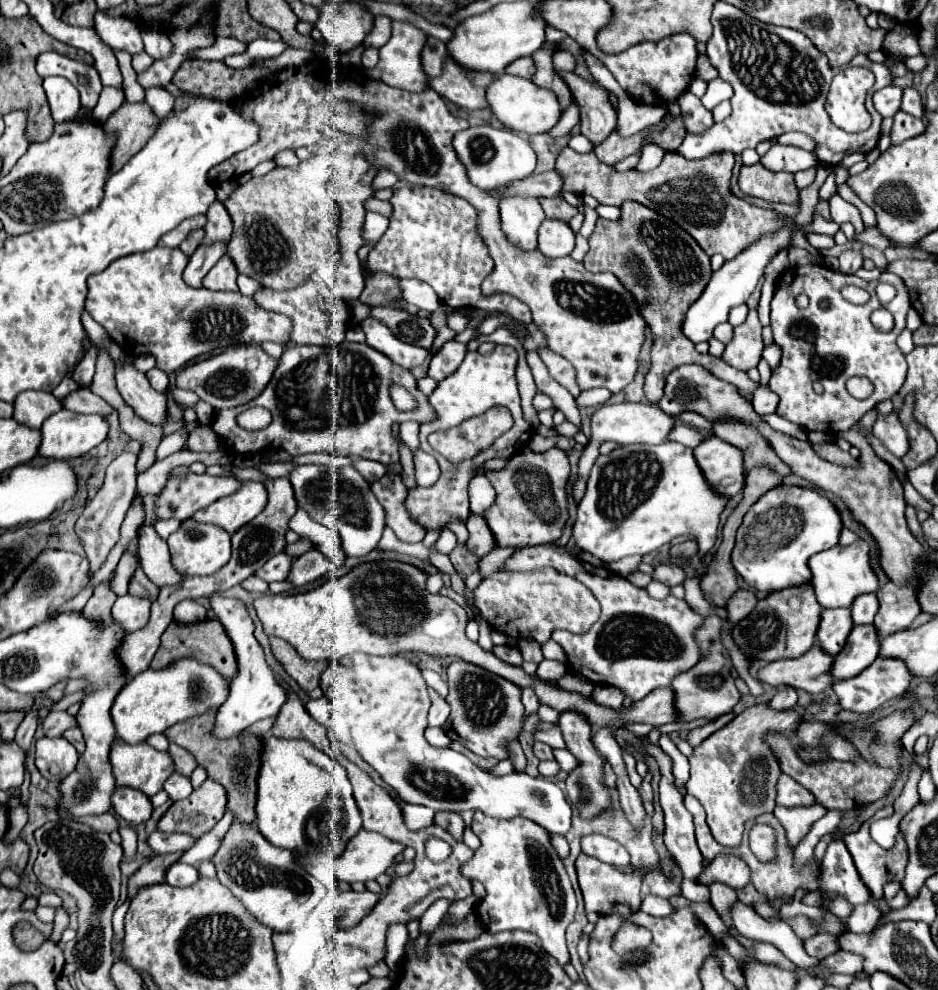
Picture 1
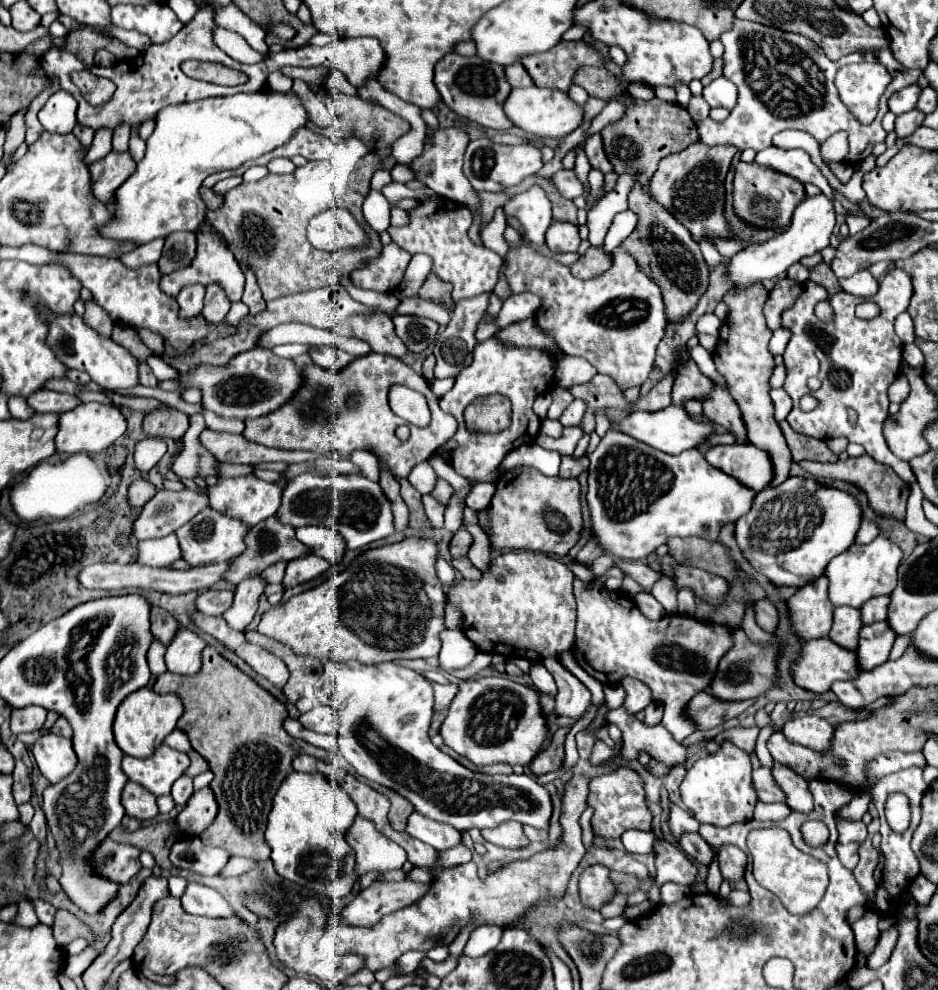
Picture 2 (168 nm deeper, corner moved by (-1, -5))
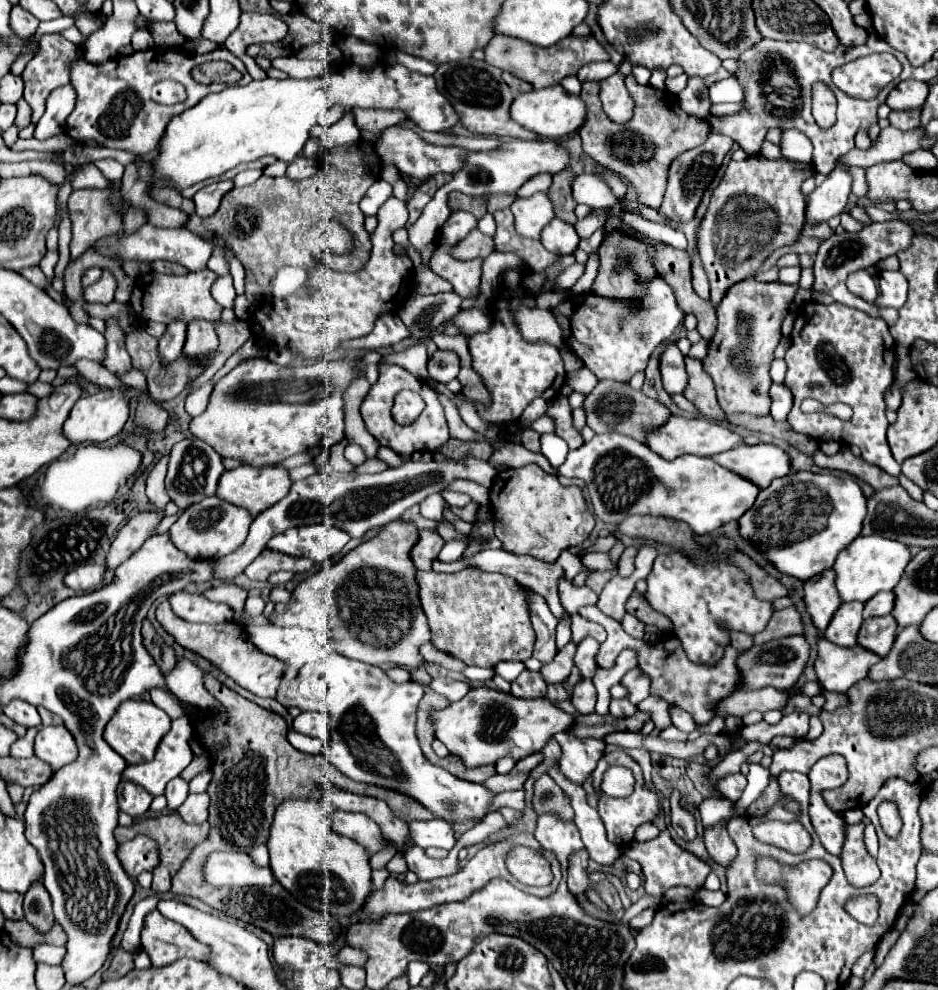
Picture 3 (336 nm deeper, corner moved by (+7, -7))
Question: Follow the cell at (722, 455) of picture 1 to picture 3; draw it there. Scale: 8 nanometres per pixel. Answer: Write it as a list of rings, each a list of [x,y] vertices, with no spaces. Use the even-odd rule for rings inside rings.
[[[743,444],[729,452],[721,452],[721,456],[713,456],[713,460],[727,470],[753,480],[759,484],[759,488],[767,488],[775,478],[787,476],[791,472],[789,454],[773,444]]]

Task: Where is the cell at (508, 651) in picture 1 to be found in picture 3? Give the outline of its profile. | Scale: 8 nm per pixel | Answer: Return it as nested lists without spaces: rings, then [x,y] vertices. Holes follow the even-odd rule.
[[[525,670],[511,682],[511,694],[517,698],[543,698],[547,694],[547,682],[543,680],[541,672]]]

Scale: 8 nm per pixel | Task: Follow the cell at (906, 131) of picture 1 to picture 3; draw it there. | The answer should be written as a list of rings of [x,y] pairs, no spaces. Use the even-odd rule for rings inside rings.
[[[915,108],[915,110],[905,110],[905,112],[891,112],[889,114],[889,122],[893,128],[899,128],[899,130],[913,130],[919,126],[919,116],[921,116],[921,110]]]

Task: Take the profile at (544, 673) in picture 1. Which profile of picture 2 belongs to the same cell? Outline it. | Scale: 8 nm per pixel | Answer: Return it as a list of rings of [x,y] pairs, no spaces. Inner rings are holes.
[[[555,656],[543,658],[543,666],[549,670],[549,674],[555,678],[555,684],[559,688],[555,698],[555,712],[557,716],[569,716],[573,720],[581,720],[587,708],[591,706],[591,692],[575,678],[571,676]]]

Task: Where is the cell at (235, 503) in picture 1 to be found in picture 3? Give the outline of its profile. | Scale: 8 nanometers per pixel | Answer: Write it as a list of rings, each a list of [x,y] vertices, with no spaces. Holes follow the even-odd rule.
[[[237,466],[233,470],[225,470],[219,480],[217,496],[221,500],[227,500],[231,504],[247,508],[253,516],[259,516],[265,508],[277,504],[283,496],[289,494],[291,488],[289,470],[283,466],[265,466],[265,468],[253,468],[253,466]]]

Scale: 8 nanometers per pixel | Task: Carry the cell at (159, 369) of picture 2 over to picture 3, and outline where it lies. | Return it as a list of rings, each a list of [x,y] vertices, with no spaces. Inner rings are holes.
[[[167,456],[159,458],[159,462],[153,466],[149,478],[147,478],[147,498],[157,510],[165,510],[165,504],[169,502],[169,496],[165,494],[165,470],[167,470]]]

